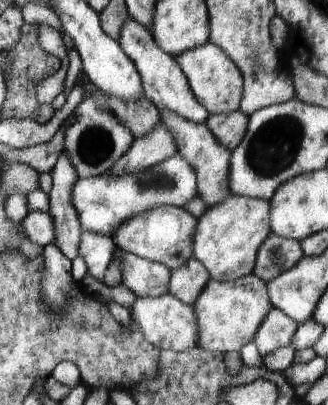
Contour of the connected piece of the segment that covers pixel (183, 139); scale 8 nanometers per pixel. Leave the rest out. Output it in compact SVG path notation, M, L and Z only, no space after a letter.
M162 110L159 113L160 122L170 130L170 134L176 140L178 155L182 156L192 166L192 170L196 172L198 194L204 200L204 206L206 209L218 206L222 200L226 200L231 195L230 188L228 188L231 150L226 150L226 147L214 138L214 133L210 132L205 124L196 124L196 122L186 120L186 118L178 116L176 112L170 112L170 110Z

